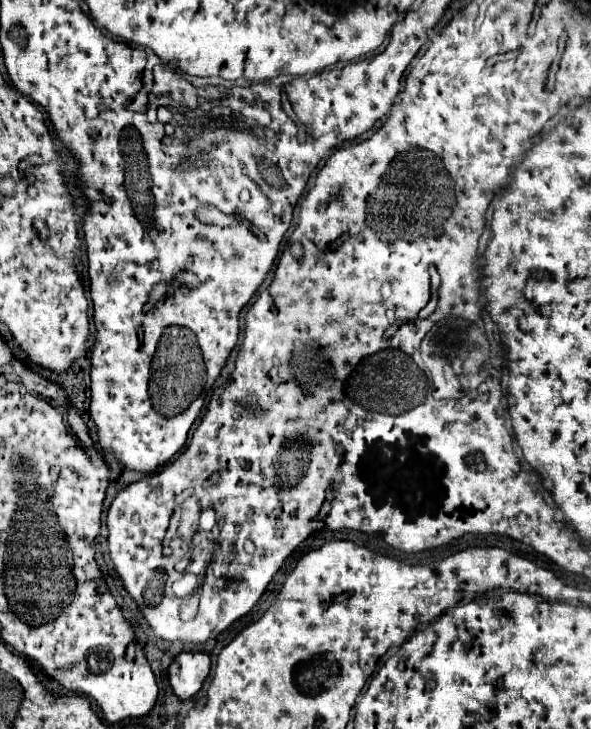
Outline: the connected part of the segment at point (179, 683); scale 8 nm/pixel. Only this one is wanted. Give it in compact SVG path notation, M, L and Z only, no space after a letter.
M201 651L179 653L169 665L169 681L175 695L181 697L183 701L193 697L209 675L209 663L211 659L207 653L201 653Z

